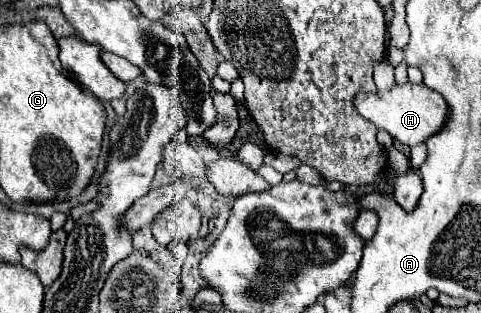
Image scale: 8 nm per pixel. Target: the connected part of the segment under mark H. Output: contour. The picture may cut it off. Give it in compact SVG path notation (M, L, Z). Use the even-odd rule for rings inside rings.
M394 85L388 93L370 93L370 95L356 95L356 111L372 121L378 129L388 131L396 141L402 145L414 147L424 143L428 137L436 135L444 129L446 119L450 115L450 109L446 107L446 101L436 91L430 91L426 85Z

